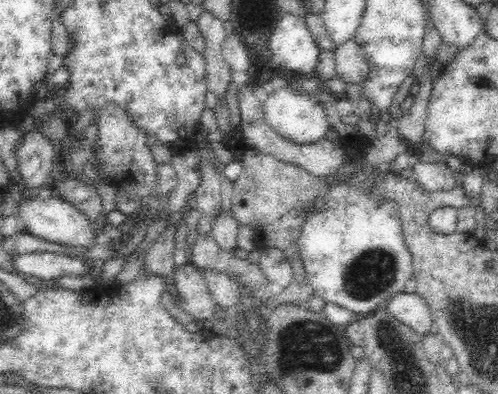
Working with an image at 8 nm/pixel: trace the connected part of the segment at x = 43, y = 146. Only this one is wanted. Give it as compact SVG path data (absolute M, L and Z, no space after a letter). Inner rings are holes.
M35 128L22 134L20 144L16 149L17 169L22 177L21 184L27 188L41 190L52 184L52 160L54 160L55 147L46 134L36 131Z

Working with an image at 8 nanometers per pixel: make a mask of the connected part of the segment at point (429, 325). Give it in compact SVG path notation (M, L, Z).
M400 293L385 304L389 314L398 318L421 337L436 332L430 308L417 294Z

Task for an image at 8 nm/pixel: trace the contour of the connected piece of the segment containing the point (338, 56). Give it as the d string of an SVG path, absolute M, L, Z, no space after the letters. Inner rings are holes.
M348 38L344 44L340 44L335 50L336 76L344 82L361 84L368 76L369 63L366 59L364 49L354 42L353 38Z

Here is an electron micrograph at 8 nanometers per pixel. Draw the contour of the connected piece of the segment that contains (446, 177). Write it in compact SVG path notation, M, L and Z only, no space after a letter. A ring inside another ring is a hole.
M416 159L412 167L412 178L430 192L456 188L455 171L440 159L434 162Z

